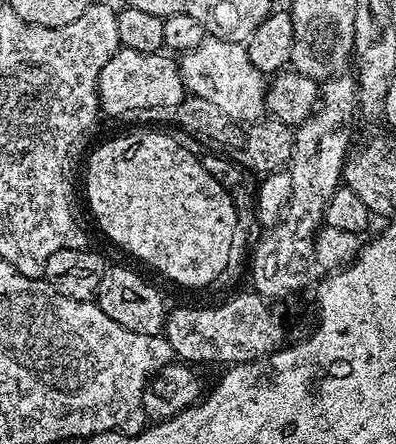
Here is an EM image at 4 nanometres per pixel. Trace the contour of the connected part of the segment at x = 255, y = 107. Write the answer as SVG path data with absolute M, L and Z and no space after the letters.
M237 39L235 40L222 40L222 41L215 41L213 43L214 50L210 50L206 54L206 58L202 59L200 62L200 88L198 88L198 94L206 99L206 102L211 102L213 103L214 106L218 107L218 110L224 111L225 114L229 115L230 118L234 118L235 121L238 121L240 123L242 122L255 122L259 121L265 114L264 112L264 104L266 108L266 103L268 100L268 80L265 74L263 72L256 68L254 64L250 61L250 58L246 52L245 45L241 42L238 41Z

